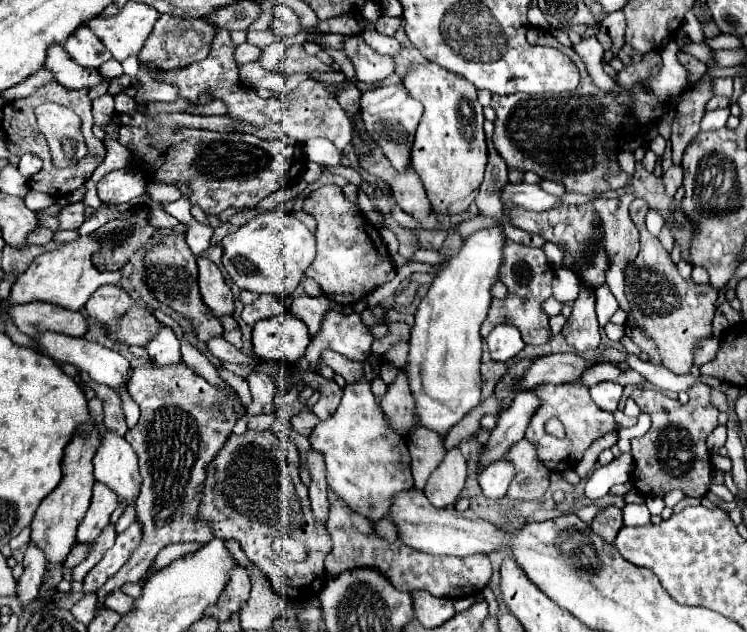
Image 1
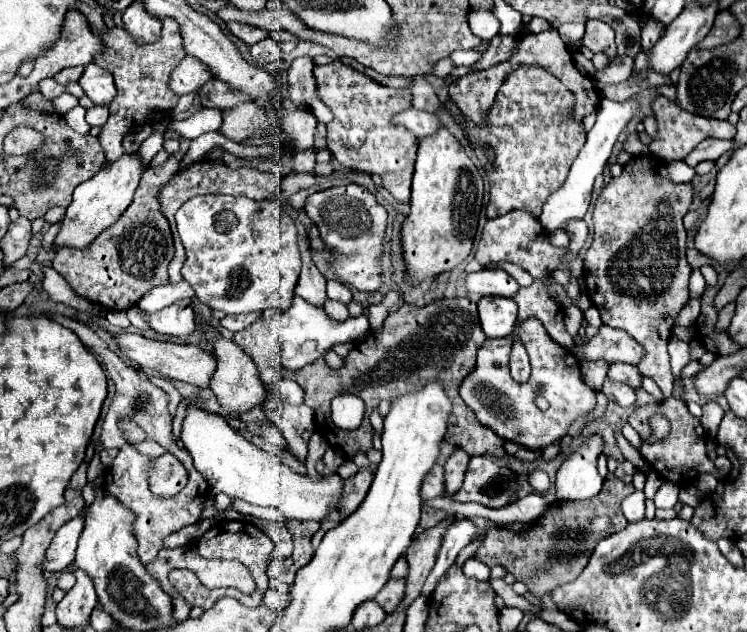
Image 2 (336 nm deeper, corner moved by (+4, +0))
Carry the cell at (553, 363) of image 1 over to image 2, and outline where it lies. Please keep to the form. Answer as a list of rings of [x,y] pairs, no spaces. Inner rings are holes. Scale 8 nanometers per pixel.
[[[617,362],[617,364],[611,364],[609,372],[607,372],[609,378],[613,380],[619,380],[631,388],[641,388],[641,372],[637,370],[637,366],[631,366],[631,364],[623,364],[623,362]]]

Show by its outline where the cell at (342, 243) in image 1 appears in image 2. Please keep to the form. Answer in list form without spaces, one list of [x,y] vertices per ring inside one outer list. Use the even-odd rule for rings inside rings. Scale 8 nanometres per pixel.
[[[345,184],[329,190],[315,192],[305,202],[307,216],[317,224],[321,240],[327,248],[335,250],[333,268],[337,276],[363,292],[377,290],[381,282],[381,244],[387,226],[387,210],[377,198],[359,184]]]

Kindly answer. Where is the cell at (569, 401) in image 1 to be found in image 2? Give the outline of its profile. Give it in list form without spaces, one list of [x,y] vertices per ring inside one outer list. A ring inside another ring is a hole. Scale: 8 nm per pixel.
[[[537,318],[521,322],[521,328],[517,328],[517,338],[523,342],[527,354],[531,356],[531,378],[525,384],[515,382],[509,374],[507,362],[513,346],[511,334],[501,340],[485,340],[477,352],[477,364],[473,372],[463,380],[459,394],[463,402],[475,412],[477,420],[491,428],[497,436],[531,450],[543,450],[553,440],[565,436],[569,424],[575,418],[585,416],[595,408],[595,390],[591,390],[581,380],[577,358],[569,350],[557,346],[557,342],[549,338]],[[537,394],[545,394],[545,400],[549,402],[547,410],[539,410],[535,406]]]

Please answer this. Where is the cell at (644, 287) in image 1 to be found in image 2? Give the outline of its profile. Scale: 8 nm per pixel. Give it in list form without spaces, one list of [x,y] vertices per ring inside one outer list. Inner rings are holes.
[[[653,154],[633,156],[623,166],[621,176],[609,180],[609,184],[601,190],[595,202],[595,210],[593,210],[595,236],[583,260],[585,292],[591,298],[593,306],[599,310],[601,322],[611,328],[621,328],[629,332],[645,348],[645,356],[637,368],[643,376],[649,376],[657,382],[665,398],[671,398],[671,388],[673,388],[667,344],[673,334],[675,316],[689,302],[687,282],[689,282],[691,266],[685,258],[687,236],[685,236],[683,216],[687,214],[691,200],[693,200],[693,184],[671,182],[665,160]]]

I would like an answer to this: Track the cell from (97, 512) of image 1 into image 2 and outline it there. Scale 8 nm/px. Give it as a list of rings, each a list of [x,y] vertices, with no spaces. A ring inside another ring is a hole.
[[[81,516],[63,524],[63,528],[55,532],[55,536],[45,552],[45,562],[41,564],[41,570],[61,572],[69,564],[73,564],[77,540],[79,540],[81,532],[83,532],[83,518]]]

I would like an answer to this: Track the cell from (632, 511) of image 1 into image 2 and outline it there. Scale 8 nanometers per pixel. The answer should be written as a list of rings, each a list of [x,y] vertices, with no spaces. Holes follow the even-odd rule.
[[[633,492],[623,500],[623,514],[627,522],[639,522],[645,518],[645,494]]]

